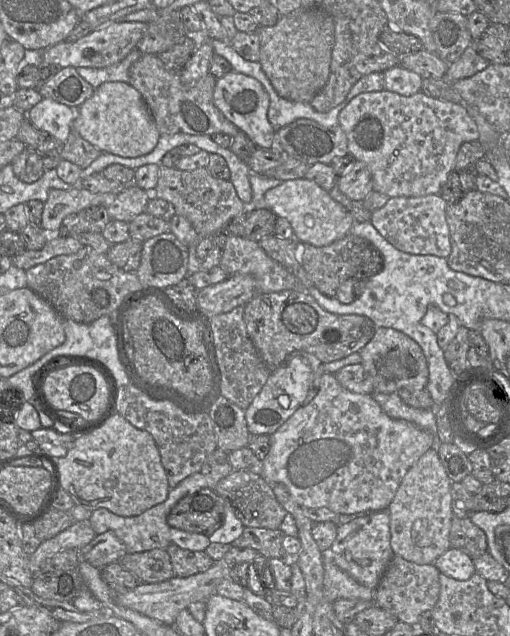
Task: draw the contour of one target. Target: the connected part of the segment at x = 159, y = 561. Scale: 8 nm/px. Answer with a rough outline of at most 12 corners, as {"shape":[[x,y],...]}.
{"shape":[[166,549],[126,553],[120,563],[141,583],[175,576]]}

